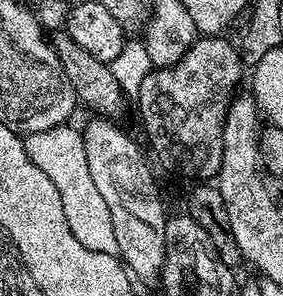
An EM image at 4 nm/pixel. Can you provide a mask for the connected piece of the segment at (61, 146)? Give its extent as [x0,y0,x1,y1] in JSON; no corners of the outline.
[25,124,117,255]

